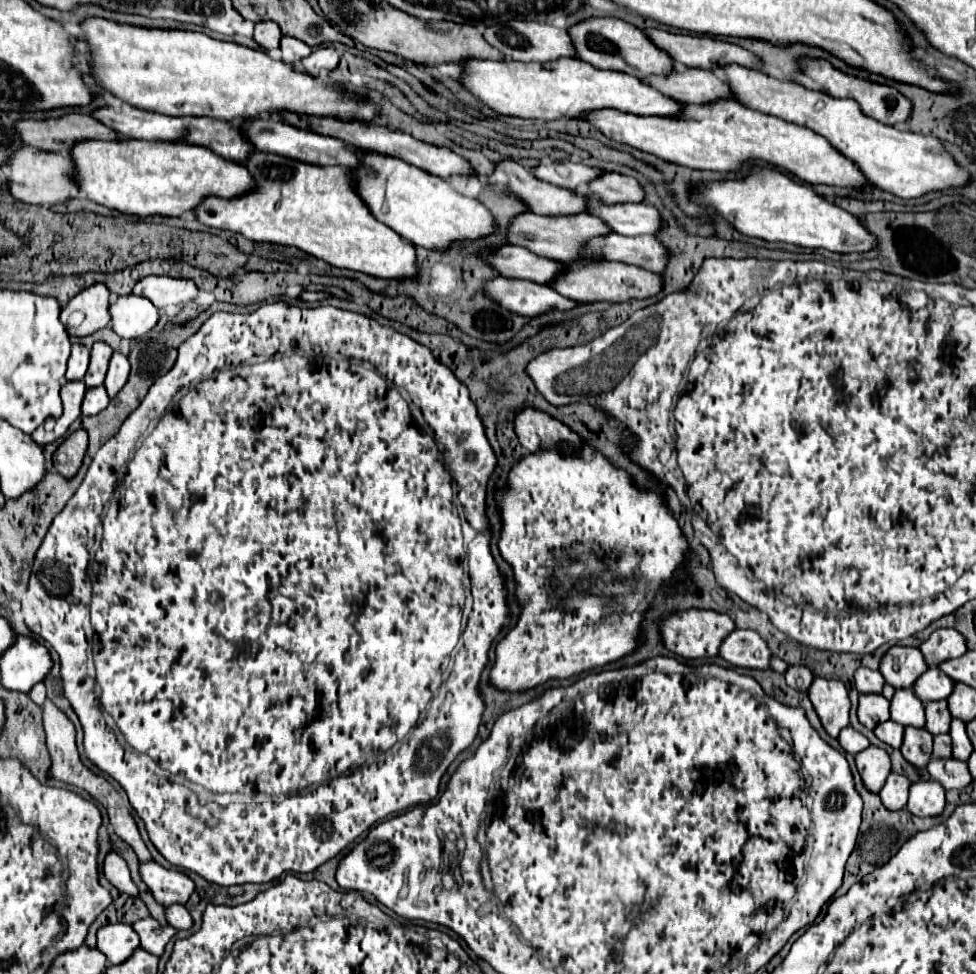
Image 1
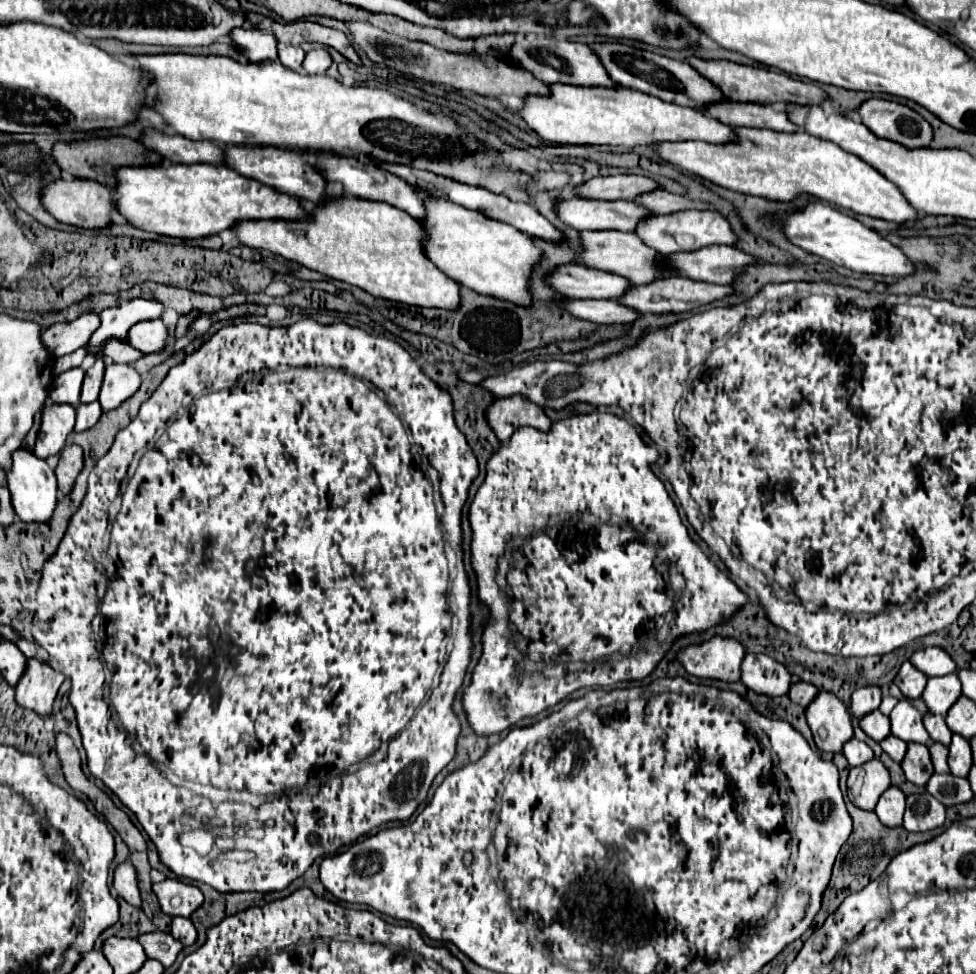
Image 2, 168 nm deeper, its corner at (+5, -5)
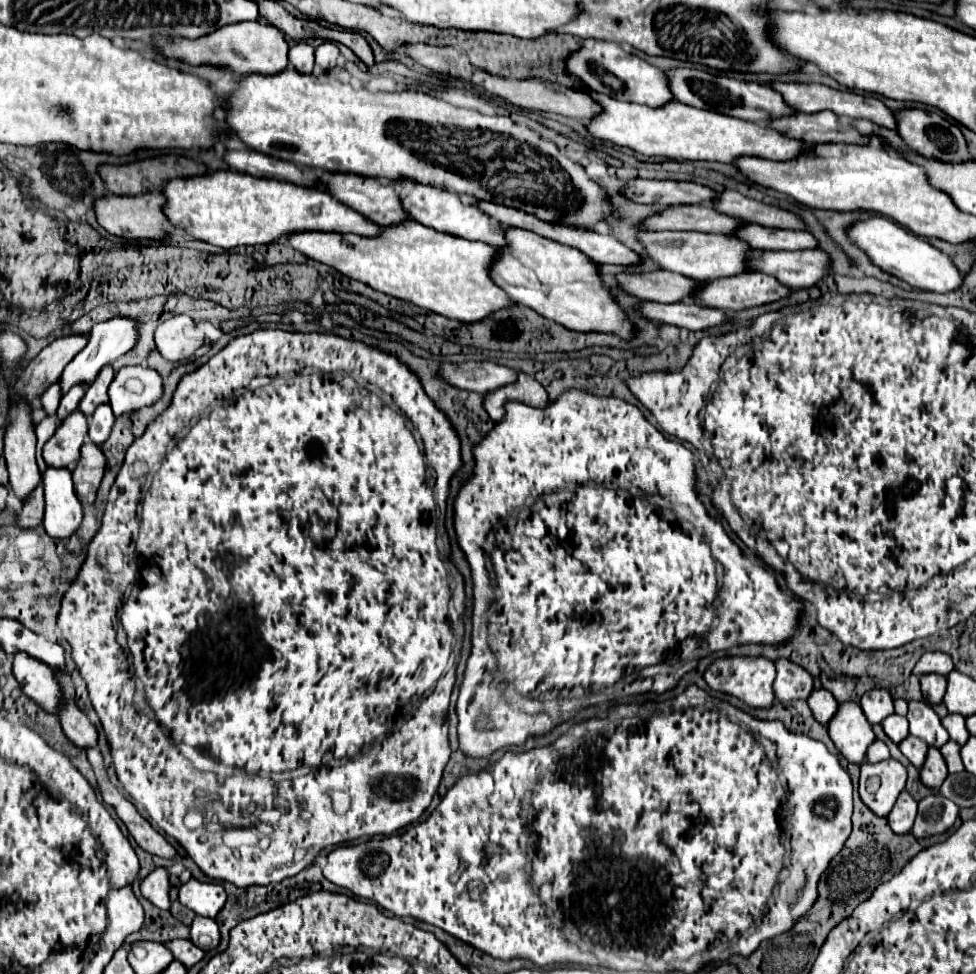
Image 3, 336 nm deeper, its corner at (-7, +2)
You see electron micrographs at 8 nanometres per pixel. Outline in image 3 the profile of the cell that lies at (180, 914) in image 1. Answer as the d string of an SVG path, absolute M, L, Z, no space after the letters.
M196 916L190 926L190 940L202 950L216 948L220 942L220 932L216 922L206 916Z

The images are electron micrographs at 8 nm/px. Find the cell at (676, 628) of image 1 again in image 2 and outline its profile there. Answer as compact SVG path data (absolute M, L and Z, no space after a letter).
M714 637L698 647L688 647L678 653L684 669L698 679L718 679L736 683L740 681L740 661L746 651L736 639Z

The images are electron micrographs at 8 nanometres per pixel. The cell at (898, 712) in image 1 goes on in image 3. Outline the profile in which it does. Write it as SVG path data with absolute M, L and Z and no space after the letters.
M912 700L908 702L908 722L910 722L910 734L918 736L920 740L928 742L930 746L944 746L950 736L940 724L938 714L932 710L932 706L924 700Z

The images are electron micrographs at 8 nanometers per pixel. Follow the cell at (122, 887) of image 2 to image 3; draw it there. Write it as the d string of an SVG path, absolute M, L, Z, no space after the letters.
M154 868L140 884L142 896L146 900L150 900L154 906L158 906L160 910L168 910L170 908L170 900L168 900L168 890L170 890L170 882L168 882L168 870L166 868Z

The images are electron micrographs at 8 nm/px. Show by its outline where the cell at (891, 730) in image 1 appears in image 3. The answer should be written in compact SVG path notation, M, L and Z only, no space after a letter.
M906 736L906 738L900 742L900 750L902 750L902 754L904 754L916 768L920 768L920 766L924 764L928 746L924 746L924 742L920 742L920 738L916 738L916 736Z

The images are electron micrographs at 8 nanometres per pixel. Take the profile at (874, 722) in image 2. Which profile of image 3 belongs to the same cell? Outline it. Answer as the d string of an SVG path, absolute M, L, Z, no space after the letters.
M890 714L884 722L882 722L882 728L886 732L886 736L900 744L906 736L908 736L908 720L904 716L898 716L898 714Z

